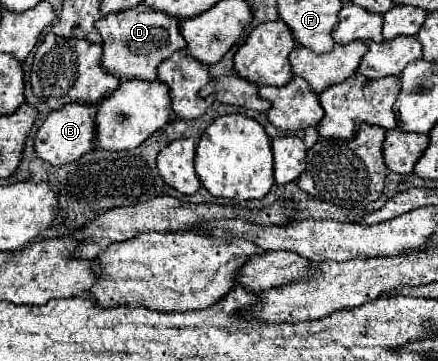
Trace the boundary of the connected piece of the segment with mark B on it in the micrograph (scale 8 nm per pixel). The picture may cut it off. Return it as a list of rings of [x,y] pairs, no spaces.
[[[66,104],[64,108],[50,112],[34,136],[36,156],[52,166],[60,166],[74,162],[86,152],[90,152],[94,148],[94,116],[94,104]]]

